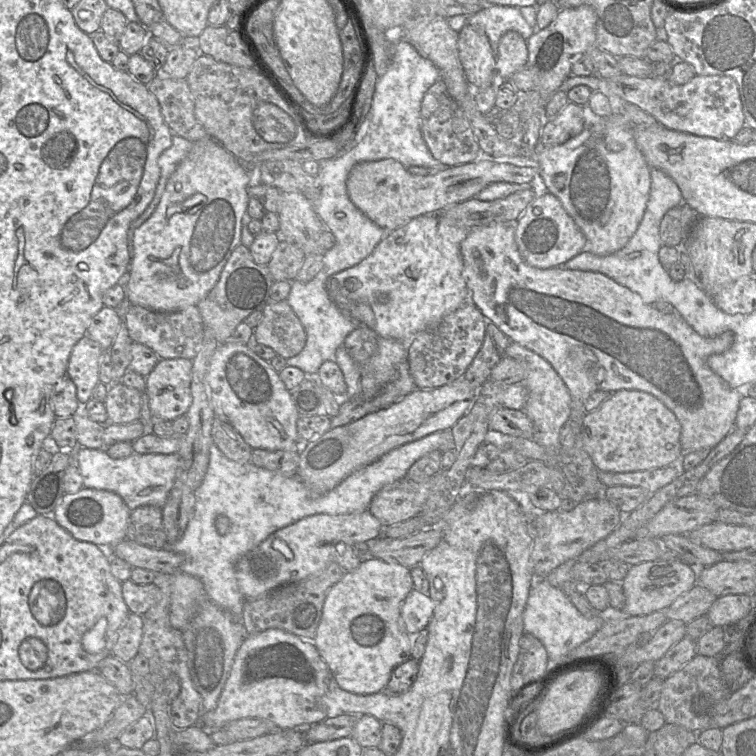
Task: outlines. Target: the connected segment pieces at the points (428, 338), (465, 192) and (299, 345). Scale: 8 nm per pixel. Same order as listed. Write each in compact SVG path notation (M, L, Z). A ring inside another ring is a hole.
M466 302L435 327L417 333L405 343L409 370L415 386L420 389L435 389L463 377L483 344L487 324L483 313L473 303Z
M480 157L476 161L447 167L434 174L414 175L395 159L383 159L356 164L347 178L347 192L353 204L383 229L395 230L412 219L442 210L472 199L489 184L508 182L530 183L537 169L520 167L508 162L496 162Z
M287 301L267 303L260 324L254 330L254 341L289 359L306 345L305 329Z

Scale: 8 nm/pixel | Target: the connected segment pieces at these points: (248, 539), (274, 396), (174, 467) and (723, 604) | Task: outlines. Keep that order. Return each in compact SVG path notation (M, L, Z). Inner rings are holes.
M450 429L434 432L391 450L373 463L349 475L329 492L314 495L297 476L286 477L257 467L251 462L244 464L232 461L215 444L212 444L209 449L210 456L205 477L196 490L193 515L182 537L176 543L167 545L167 547L183 555L184 562L180 571L201 580L204 584L206 596L232 617L240 619L245 599L238 587L235 565L243 555L253 550L277 530L302 518L316 514L342 515L367 511L377 492L384 486L405 477L410 467L425 454L434 450L443 453L454 450L454 448L455 442ZM220 515L227 516L231 523L230 531L224 535L219 534L217 530L217 518Z
M225 342L210 359L207 389L216 418L232 425L253 449L291 451L300 448L298 411L279 373L249 345Z
M77 447L74 463L83 478L85 488L108 490L118 494L134 510L144 505L163 508L173 487L178 470L177 454L138 454L113 459L104 449Z
M729 594L715 600L707 611L713 627L730 627L751 610L752 594Z

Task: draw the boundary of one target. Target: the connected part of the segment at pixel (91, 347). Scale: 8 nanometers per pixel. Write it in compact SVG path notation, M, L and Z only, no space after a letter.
M88 335L73 347L67 366L67 375L76 386L77 399L84 405L91 399L94 387L99 383L99 359L104 350Z

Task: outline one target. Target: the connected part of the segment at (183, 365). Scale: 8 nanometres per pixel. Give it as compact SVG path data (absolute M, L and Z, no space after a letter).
M185 358L160 359L145 378L145 393L154 420L173 421L185 415L192 403L193 361Z

